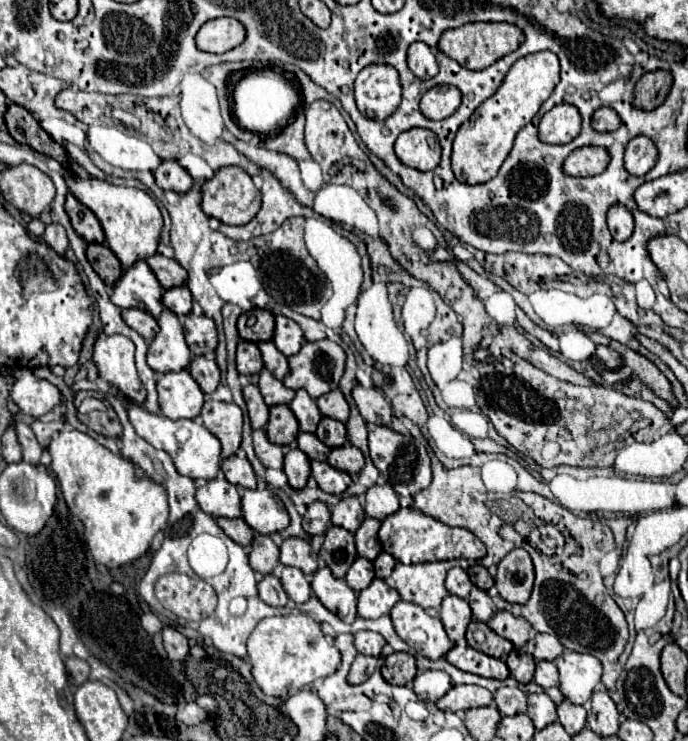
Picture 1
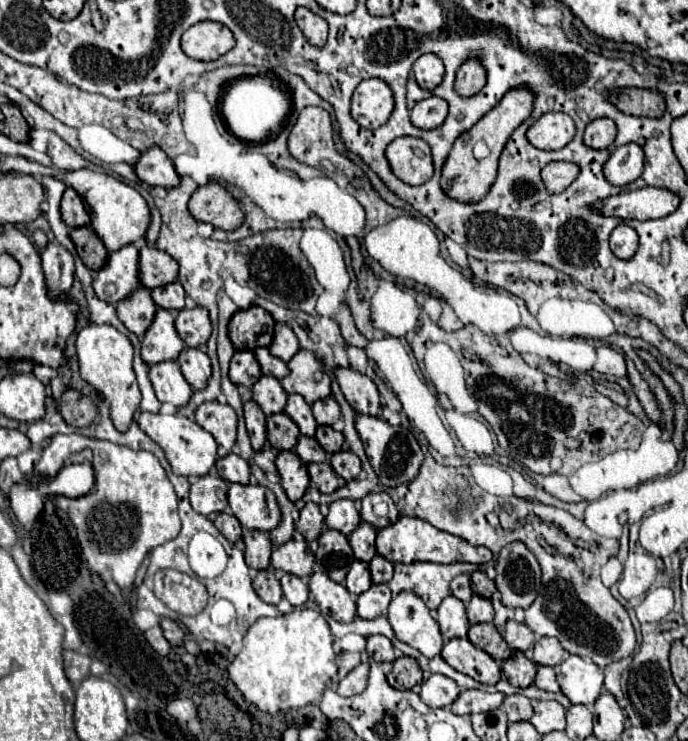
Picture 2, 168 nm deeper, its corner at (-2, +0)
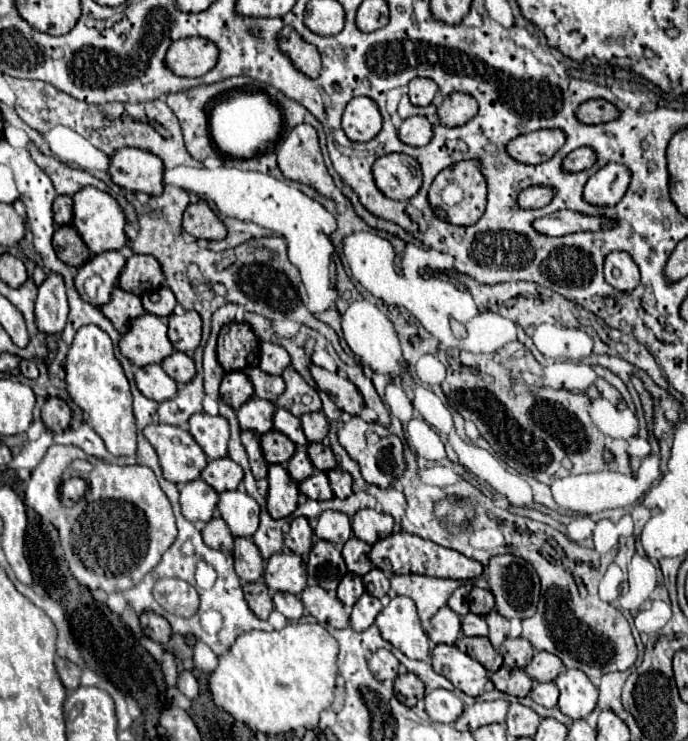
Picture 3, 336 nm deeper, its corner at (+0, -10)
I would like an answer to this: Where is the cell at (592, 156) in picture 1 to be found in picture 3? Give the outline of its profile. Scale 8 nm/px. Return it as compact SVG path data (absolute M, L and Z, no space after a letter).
M529 186L521 190L519 194L519 206L523 208L543 208L547 206L555 196L555 190L551 186Z

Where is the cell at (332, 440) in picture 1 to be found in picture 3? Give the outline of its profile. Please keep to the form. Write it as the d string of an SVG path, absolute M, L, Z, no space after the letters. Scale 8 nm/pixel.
M315 442L315 444L309 444L307 446L307 454L313 462L313 466L321 472L327 472L327 470L333 470L337 466L337 460L335 460L335 454L329 446L321 444L321 442Z

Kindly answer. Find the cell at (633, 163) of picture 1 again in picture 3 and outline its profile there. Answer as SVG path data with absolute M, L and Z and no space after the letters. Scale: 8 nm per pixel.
M609 162L587 180L583 196L587 198L587 202L597 206L613 206L625 196L629 182L629 168L617 162Z

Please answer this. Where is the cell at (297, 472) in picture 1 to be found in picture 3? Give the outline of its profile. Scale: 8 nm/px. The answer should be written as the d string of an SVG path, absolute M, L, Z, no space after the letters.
M281 464L269 466L269 494L267 508L273 518L289 518L297 508L299 484L289 476Z

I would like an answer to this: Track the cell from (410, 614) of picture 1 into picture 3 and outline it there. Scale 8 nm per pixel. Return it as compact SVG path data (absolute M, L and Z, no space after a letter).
M395 596L377 616L381 636L411 660L427 662L431 658L429 636L421 628L415 602L407 596Z

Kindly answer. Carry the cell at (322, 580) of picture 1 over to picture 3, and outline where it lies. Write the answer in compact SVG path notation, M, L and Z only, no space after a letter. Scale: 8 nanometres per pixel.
M307 586L301 594L301 600L319 624L327 624L339 630L349 626L349 612L341 604L341 600L337 596L331 596L321 586Z

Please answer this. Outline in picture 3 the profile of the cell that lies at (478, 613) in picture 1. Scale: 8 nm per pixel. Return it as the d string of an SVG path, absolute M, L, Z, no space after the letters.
M469 612L467 616L461 618L461 630L465 636L487 636L489 628L487 628L487 622L483 616L477 616L473 612Z

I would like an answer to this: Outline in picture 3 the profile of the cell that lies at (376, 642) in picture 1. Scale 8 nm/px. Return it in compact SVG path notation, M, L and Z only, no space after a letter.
M377 650L369 660L369 670L379 680L393 680L397 676L399 660L389 650Z

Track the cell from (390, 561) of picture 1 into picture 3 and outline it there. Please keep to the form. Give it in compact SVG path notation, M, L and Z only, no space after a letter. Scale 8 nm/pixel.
M373 568L371 572L367 572L363 576L363 584L365 584L365 590L375 598L383 598L389 594L389 578L379 568Z

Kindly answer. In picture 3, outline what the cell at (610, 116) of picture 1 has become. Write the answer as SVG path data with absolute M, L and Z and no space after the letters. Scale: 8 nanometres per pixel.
M581 146L571 154L567 154L567 158L563 160L563 168L569 172L579 172L591 168L595 162L597 162L597 152L589 146Z

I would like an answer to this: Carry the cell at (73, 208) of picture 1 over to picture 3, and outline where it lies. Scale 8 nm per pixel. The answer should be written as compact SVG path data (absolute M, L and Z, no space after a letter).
M57 196L53 202L53 218L57 226L73 222L73 200L71 196Z

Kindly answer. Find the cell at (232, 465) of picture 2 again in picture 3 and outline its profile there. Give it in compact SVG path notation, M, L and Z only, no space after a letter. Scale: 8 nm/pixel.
M219 458L207 462L205 470L201 472L201 478L217 492L225 492L235 490L239 486L239 482L243 480L243 470L231 458Z

